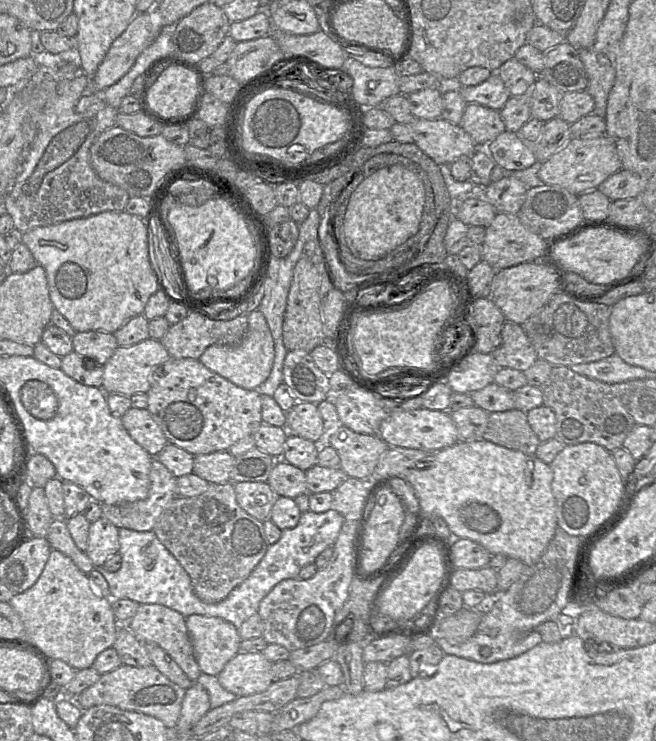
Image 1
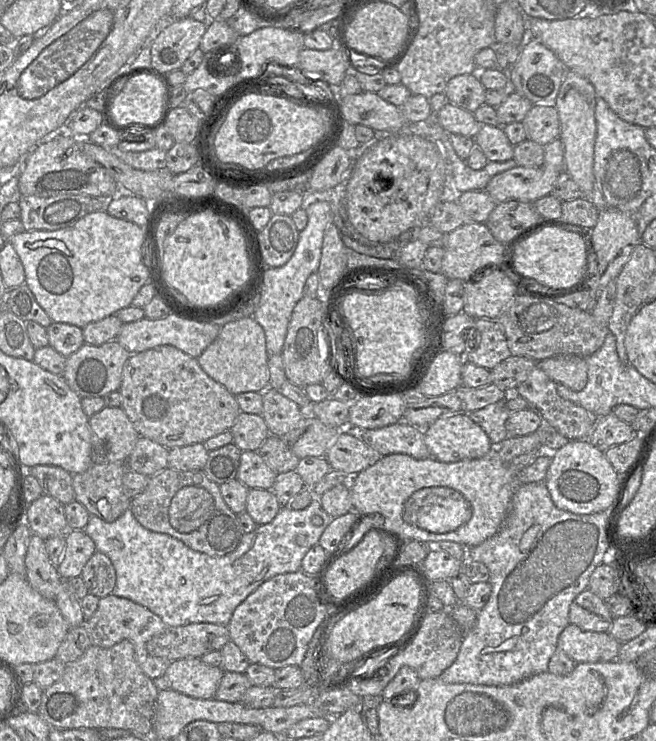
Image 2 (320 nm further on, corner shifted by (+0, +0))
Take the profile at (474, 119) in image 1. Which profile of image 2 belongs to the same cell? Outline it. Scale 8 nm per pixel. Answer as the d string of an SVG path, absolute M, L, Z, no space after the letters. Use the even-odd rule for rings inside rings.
M448 101L438 111L437 116L440 125L450 135L475 138L481 127L472 112Z

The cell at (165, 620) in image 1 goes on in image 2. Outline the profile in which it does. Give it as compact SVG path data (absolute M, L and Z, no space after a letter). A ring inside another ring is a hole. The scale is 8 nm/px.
M112 594L100 598L96 611L89 619L85 619L85 623L82 625L85 625L91 644L94 646L109 648L123 640L131 641L136 652L136 660L150 679L164 676L172 662L165 658L151 656L146 649L146 643L150 639L171 626L167 626L159 616L146 607L129 599Z

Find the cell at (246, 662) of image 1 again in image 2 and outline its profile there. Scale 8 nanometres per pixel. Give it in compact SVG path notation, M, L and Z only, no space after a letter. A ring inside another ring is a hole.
M188 657L172 661L164 676L174 691L196 699L213 699L224 673L222 668L207 665L200 658Z

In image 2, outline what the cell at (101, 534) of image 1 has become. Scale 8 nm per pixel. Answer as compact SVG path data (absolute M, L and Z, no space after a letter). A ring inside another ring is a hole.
M69 530L65 541L65 551L57 565L62 580L80 576L87 561L97 551L94 541L84 530Z

